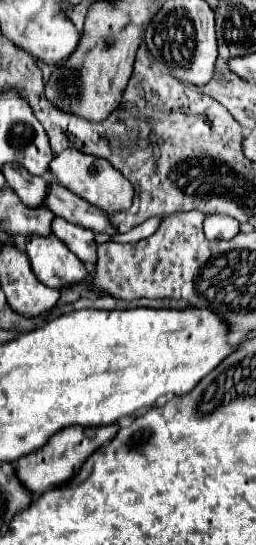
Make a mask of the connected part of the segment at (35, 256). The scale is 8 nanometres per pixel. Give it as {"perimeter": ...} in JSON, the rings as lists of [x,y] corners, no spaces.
{"perimeter":[[[28,237],[26,243],[32,271],[52,289],[66,289],[88,277],[84,263],[58,237]]]}

